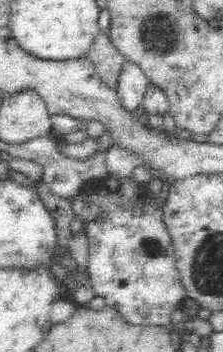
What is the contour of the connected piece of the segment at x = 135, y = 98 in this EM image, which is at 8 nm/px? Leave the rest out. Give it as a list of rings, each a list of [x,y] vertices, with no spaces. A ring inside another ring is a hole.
[[[128,60],[121,65],[121,72],[115,89],[118,92],[122,107],[136,110],[143,102],[146,89],[149,85],[148,78],[135,63]]]

